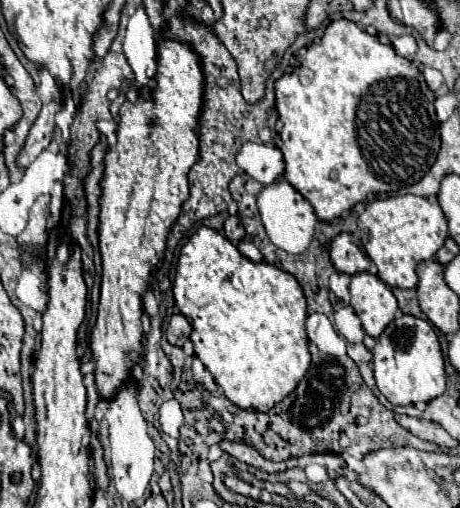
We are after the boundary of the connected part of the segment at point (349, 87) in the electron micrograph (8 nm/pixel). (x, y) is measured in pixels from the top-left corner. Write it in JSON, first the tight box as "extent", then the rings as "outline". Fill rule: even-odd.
{"extent":[276,19,440,221],"outline":[[[346,19],[332,21],[326,27],[320,45],[312,45],[306,49],[300,67],[292,75],[284,75],[282,79],[276,81],[276,109],[278,109],[280,121],[284,125],[280,131],[280,139],[282,139],[280,151],[284,155],[284,177],[312,205],[312,209],[320,221],[332,221],[332,219],[348,213],[356,203],[364,201],[368,195],[390,193],[390,191],[398,191],[402,187],[414,185],[434,165],[438,149],[440,149],[440,123],[438,123],[436,111],[434,111],[434,93],[426,87],[422,73],[416,67],[412,67],[412,63],[408,59],[396,55],[392,45],[382,45],[378,41],[378,37],[368,35],[356,23],[346,21]]]}

